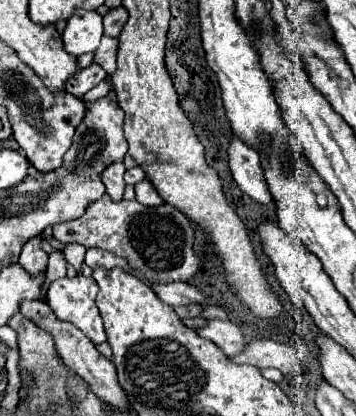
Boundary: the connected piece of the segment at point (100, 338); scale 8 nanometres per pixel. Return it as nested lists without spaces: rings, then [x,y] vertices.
[[[64,276],[48,286],[46,304],[60,320],[80,328],[92,344],[102,344],[106,342],[106,332],[96,306],[96,294],[98,284],[92,280],[92,276]]]

